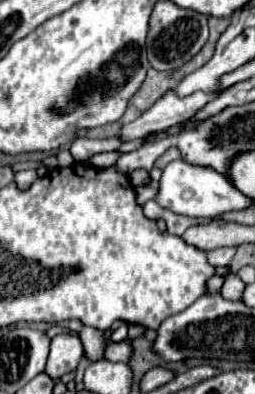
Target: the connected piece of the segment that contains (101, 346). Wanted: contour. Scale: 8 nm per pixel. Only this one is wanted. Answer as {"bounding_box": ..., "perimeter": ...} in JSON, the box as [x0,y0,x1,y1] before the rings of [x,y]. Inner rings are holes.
{"bounding_box":[69,320,107,362],"perimeter":[[[71,320],[69,328],[79,332],[79,338],[83,342],[83,350],[85,350],[85,358],[89,358],[91,362],[97,362],[97,360],[105,358],[107,338],[101,330],[95,330],[91,326],[83,326],[79,320]]]}

